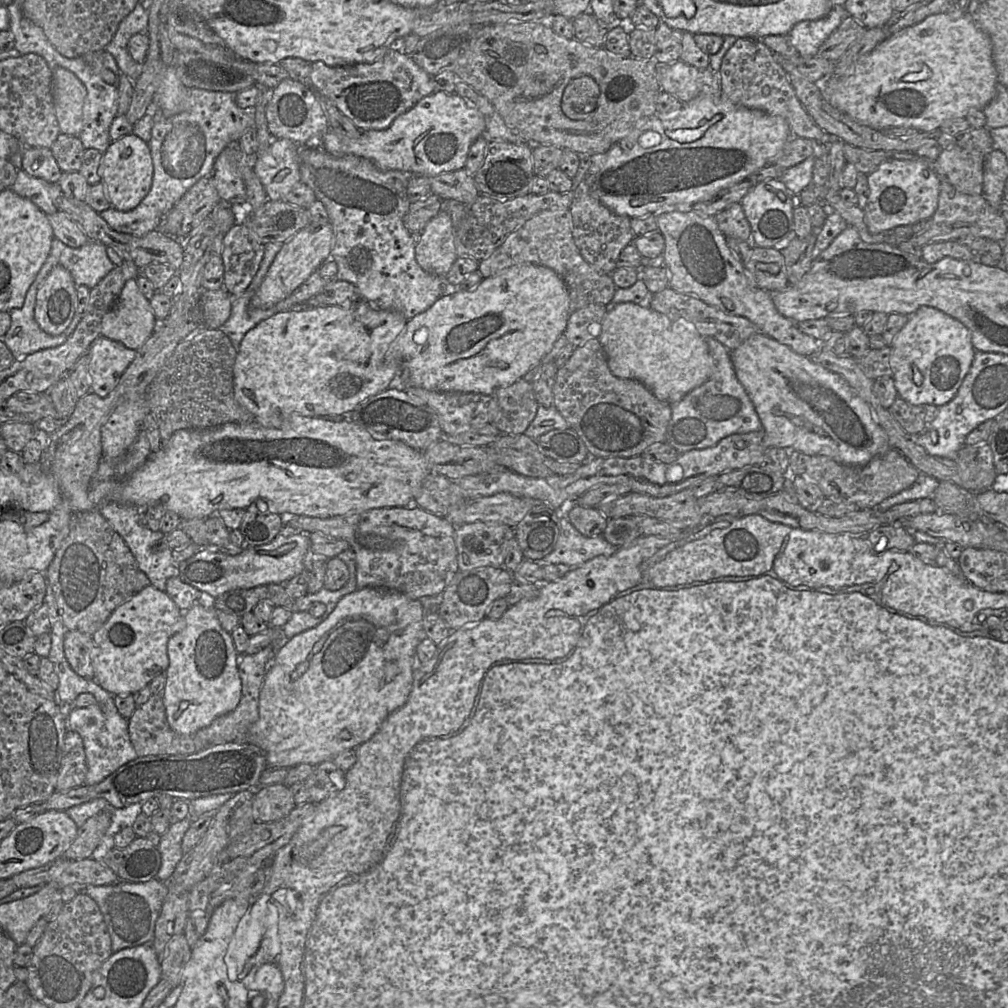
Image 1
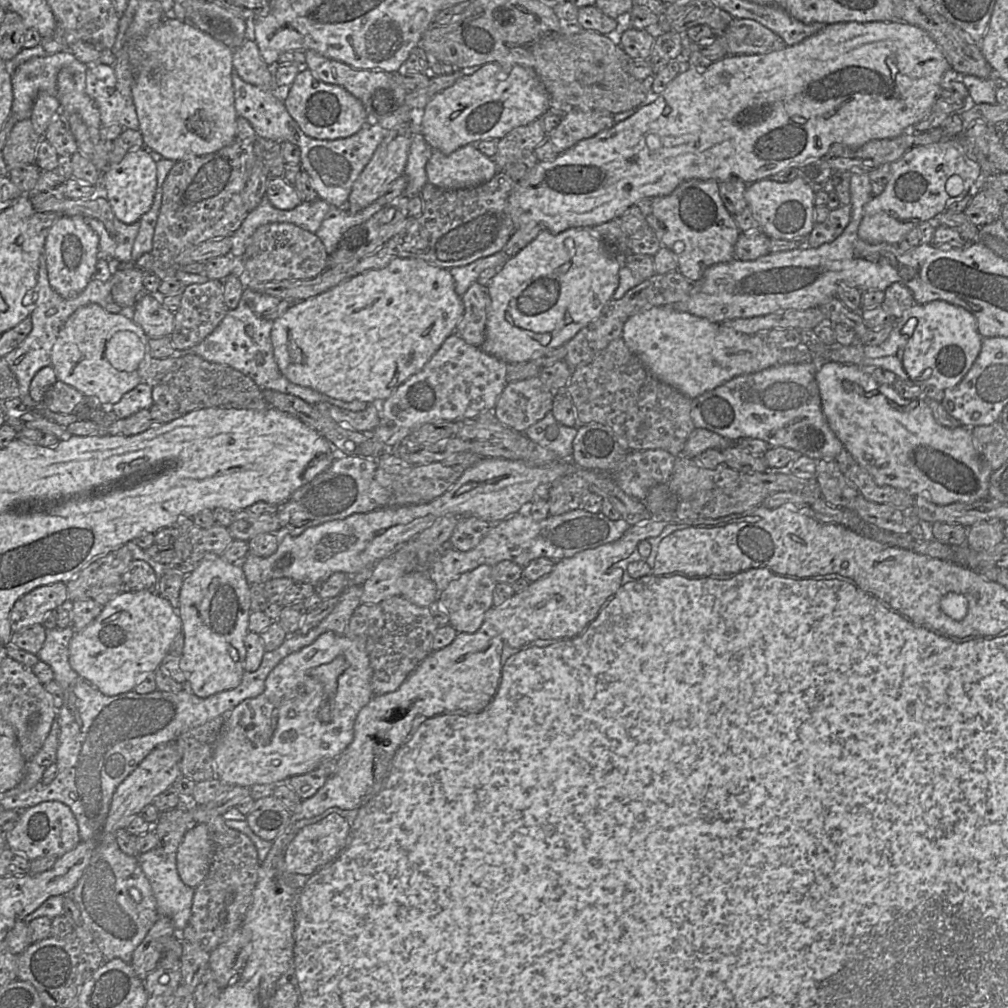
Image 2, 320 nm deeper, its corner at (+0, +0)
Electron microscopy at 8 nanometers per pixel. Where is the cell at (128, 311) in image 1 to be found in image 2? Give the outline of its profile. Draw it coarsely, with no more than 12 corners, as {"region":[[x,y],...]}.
{"region":[[144,292],[130,312],[149,339],[169,337],[174,313]]}

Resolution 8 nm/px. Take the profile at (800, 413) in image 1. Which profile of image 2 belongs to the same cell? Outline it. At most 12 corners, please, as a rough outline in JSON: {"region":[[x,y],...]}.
{"region":[[818,363],[823,413],[879,486],[988,499],[971,428],[870,369]]}

